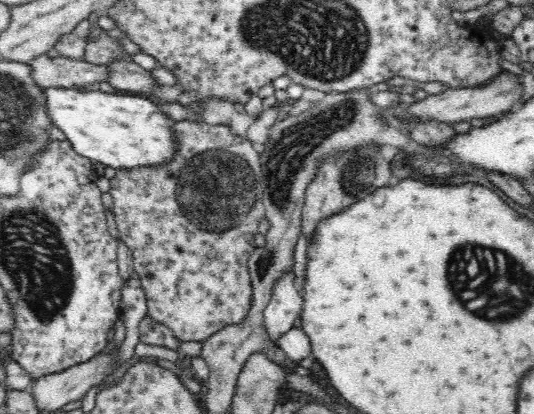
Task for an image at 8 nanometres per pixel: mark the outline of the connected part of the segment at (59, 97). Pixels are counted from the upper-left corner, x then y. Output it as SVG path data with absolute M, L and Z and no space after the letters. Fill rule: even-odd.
M43 88L43 94L47 101L48 115L52 120L53 125L62 129L62 133L66 135L67 140L72 144L73 150L76 154L82 155L90 161L100 162L106 167L112 167L118 171L122 169L134 169L134 168L161 168L170 163L174 157L176 157L177 149L179 148L179 137L177 133L173 131L173 125L176 123L164 110L161 105L154 104L152 100L148 98L142 98L142 95L133 95L132 93L119 93L115 91L113 93L103 93L98 91L86 92L85 89L76 90L76 88Z

